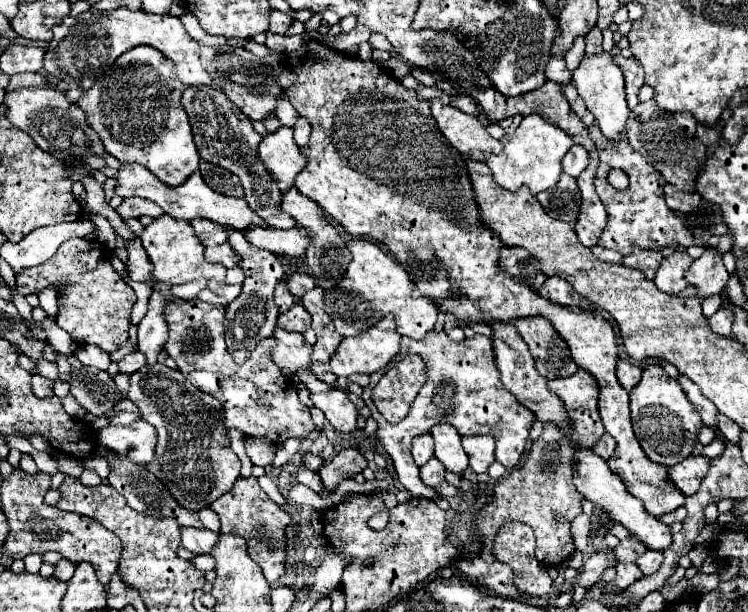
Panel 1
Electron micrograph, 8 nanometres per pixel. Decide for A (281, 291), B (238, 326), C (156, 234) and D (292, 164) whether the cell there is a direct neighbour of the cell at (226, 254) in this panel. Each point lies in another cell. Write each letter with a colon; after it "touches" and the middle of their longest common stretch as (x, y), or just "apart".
A: apart
B: touches (235, 251)
C: touches (212, 262)
D: apart

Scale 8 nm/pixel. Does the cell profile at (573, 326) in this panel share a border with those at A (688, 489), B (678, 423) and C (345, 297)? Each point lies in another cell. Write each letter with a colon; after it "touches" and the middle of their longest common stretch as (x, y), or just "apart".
A: touches (673, 484)
B: touches (638, 439)
C: touches (381, 245)

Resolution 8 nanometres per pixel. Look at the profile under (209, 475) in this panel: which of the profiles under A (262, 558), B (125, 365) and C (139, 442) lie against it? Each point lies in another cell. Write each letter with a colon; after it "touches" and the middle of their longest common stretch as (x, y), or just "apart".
A: touches (224, 493)
B: touches (137, 370)
C: touches (156, 437)

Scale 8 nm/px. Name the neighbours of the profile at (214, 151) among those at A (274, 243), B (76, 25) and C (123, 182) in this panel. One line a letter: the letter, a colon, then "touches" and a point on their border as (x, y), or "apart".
A: touches (279, 228)
B: touches (201, 84)
C: touches (254, 211)

